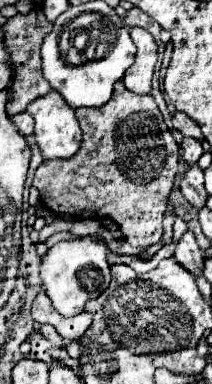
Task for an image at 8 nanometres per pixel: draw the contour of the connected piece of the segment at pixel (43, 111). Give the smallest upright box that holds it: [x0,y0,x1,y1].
[25,90,81,160]

